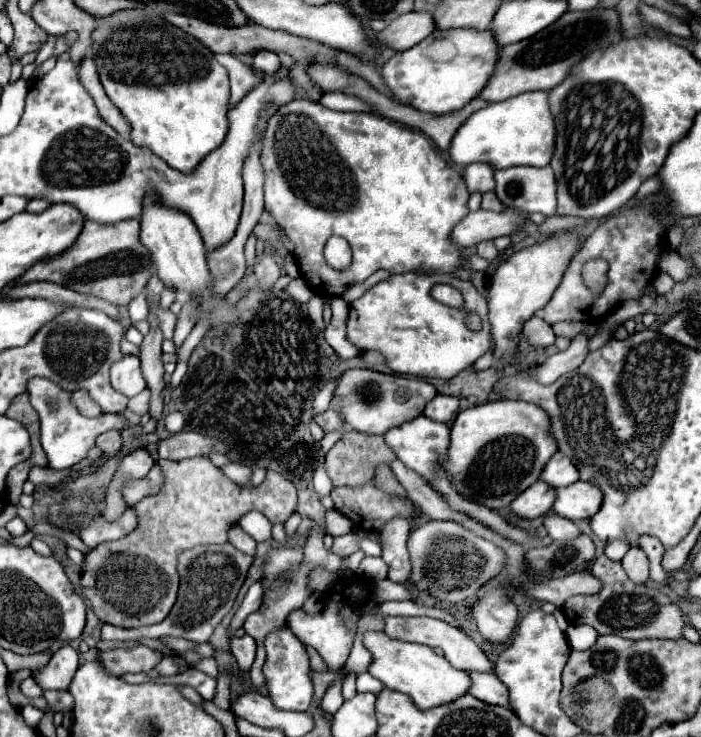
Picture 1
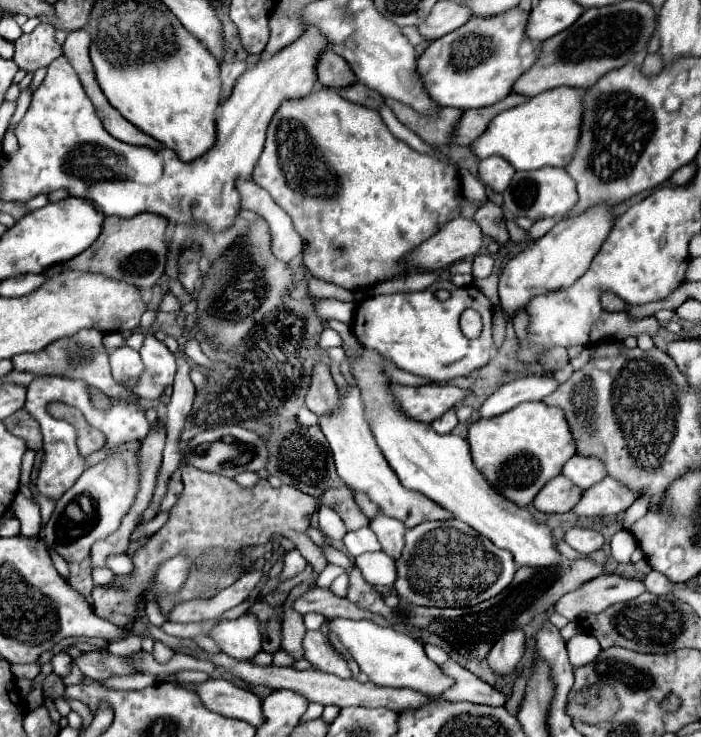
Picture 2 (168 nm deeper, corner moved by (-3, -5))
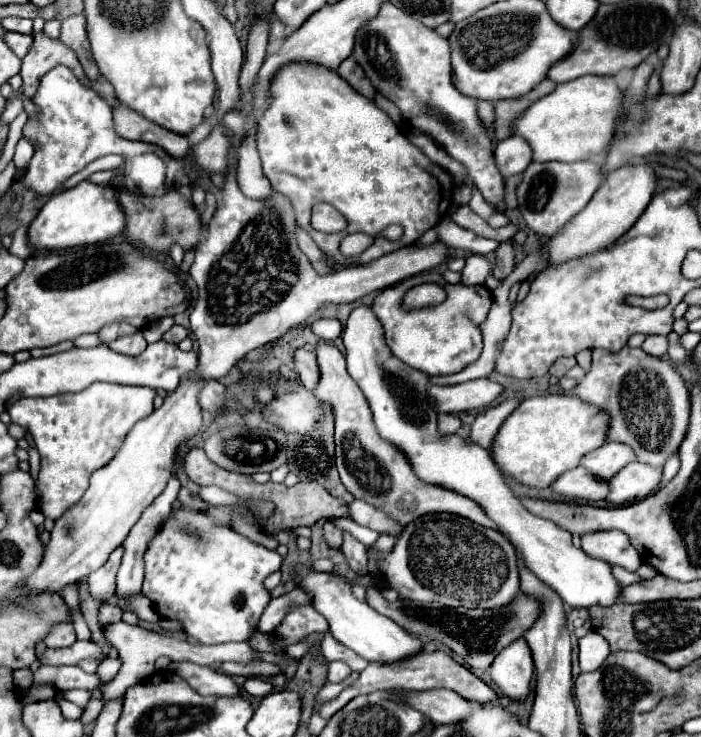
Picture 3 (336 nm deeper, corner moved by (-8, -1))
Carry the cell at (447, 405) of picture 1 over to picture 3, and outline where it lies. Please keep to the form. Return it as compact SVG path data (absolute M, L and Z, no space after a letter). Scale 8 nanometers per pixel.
M440 413L438 415L438 429L440 433L456 433L460 429L460 417L452 413Z

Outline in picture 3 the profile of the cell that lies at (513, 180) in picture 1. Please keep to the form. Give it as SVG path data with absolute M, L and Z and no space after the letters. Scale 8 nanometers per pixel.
M576 161L576 163L530 163L522 173L522 181L516 187L518 209L526 225L540 235L554 235L568 219L582 211L596 189L602 183L598 161Z

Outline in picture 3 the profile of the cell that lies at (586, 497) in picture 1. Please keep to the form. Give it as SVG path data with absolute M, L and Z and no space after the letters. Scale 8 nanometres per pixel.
M636 461L628 463L622 471L616 473L616 477L608 481L610 493L606 501L610 505L626 505L626 503L644 499L652 495L654 489L658 489L660 477L662 477L662 469L648 467Z

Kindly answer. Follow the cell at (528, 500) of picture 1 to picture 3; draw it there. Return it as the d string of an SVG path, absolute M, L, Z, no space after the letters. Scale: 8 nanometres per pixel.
M576 467L576 469L562 473L550 485L550 489L572 501L592 503L592 501L604 499L604 495L608 493L608 483L600 483L600 479L592 479L592 475L588 475L588 471L584 471L582 467Z

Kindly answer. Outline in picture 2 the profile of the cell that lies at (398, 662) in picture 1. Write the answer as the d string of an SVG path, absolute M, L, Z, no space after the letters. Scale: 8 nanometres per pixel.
M333 617L327 619L329 631L339 637L351 657L357 661L361 671L377 685L385 687L409 687L421 691L429 697L439 697L447 687L453 685L453 679L445 677L441 669L425 655L423 645L407 633L395 631L393 627L379 627L369 619L343 619Z

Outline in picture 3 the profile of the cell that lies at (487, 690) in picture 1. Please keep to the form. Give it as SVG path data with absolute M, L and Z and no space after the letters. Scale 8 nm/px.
M422 651L420 655L416 655L416 659L404 659L404 663L392 663L388 667L378 665L378 663L370 663L362 673L360 679L346 687L334 701L324 703L318 713L326 719L330 719L336 711L340 711L348 701L352 701L358 695L366 695L366 693L374 693L376 689L416 689L416 691L424 691L424 689L452 689L458 695L462 695L468 701L478 701L478 703L486 703L486 701L496 701L498 695L494 689L490 689L482 679L478 679L474 673L470 673L466 667L462 667L460 663L456 663L448 653L444 651L434 651L434 653L426 653Z

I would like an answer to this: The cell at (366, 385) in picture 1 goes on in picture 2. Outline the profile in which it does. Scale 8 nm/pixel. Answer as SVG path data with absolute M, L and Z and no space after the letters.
M393 385L393 395L399 399L403 411L419 419L423 423L431 423L433 419L441 417L455 405L459 405L465 397L471 395L471 391L451 387L451 385L423 385L423 387L405 387L405 385Z

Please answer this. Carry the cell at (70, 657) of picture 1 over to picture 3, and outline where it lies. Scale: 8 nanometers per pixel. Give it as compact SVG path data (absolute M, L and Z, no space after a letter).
M62 623L62 625L56 625L44 639L44 643L52 649L62 649L62 647L70 647L72 643L76 641L76 635L74 635L74 627L72 623Z

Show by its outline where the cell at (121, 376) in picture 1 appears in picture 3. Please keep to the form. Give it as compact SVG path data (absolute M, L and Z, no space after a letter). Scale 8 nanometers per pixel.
M138 331L136 335L128 335L128 337L120 337L116 341L110 341L108 347L114 349L116 353L122 353L122 355L128 355L128 357L136 357L140 355L144 349L146 349L146 341L142 337L142 333Z

